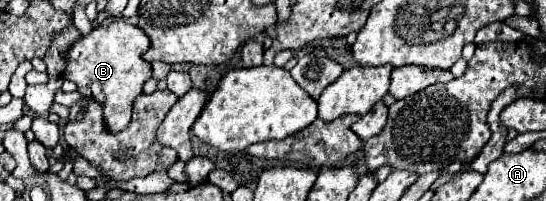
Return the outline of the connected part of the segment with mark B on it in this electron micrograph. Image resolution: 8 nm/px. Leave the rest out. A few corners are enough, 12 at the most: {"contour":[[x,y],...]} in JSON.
{"contour":[[123,19],[65,53],[63,77],[91,89],[115,133],[151,77],[149,45]]}

